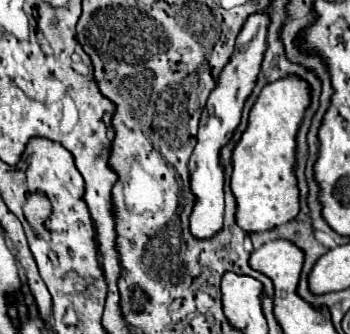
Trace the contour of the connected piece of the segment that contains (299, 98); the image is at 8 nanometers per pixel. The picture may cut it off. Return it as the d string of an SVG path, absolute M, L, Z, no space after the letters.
M298 75L268 83L256 99L248 129L232 153L232 193L238 201L236 221L248 231L266 231L284 225L300 213L300 189L296 179L296 135L310 107L310 85Z

